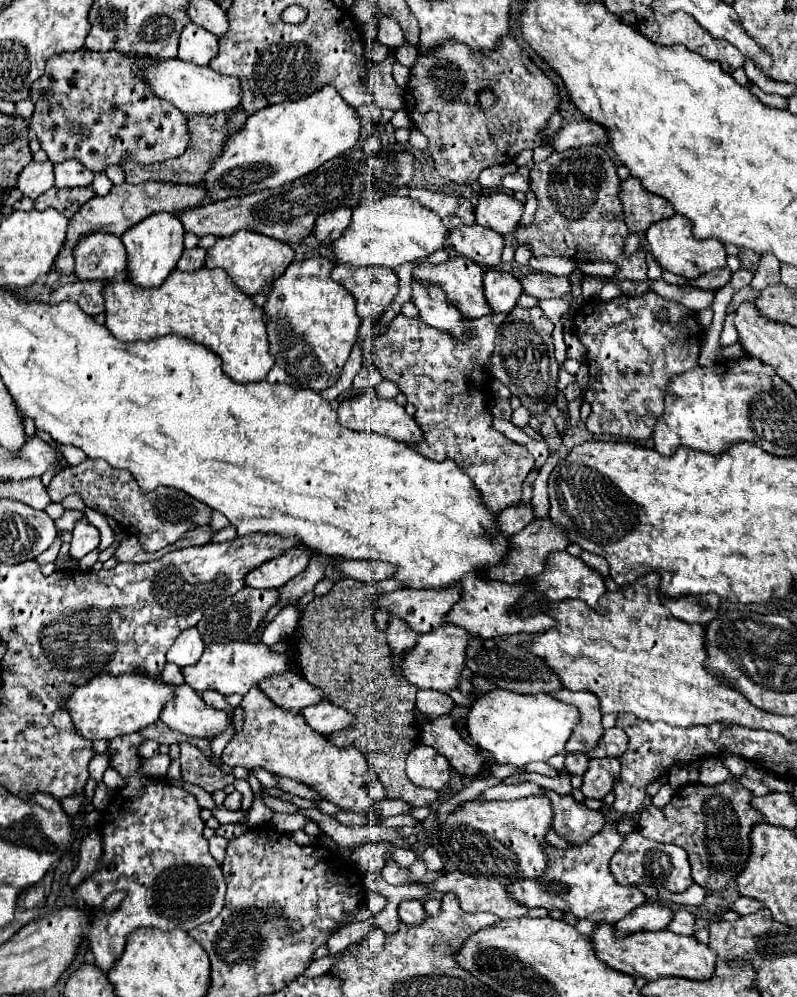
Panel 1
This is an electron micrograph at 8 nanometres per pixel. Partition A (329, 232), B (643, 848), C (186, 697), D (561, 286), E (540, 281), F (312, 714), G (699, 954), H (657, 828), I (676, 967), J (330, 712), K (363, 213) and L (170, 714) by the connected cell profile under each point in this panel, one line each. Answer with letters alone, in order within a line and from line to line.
A
B
C L
D E
F J
G I
H
K

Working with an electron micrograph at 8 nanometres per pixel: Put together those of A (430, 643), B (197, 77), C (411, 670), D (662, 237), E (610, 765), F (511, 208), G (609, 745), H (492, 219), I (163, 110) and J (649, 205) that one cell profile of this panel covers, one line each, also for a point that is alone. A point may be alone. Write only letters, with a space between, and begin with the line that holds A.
A C
B
D
E
F H
G
I
J

